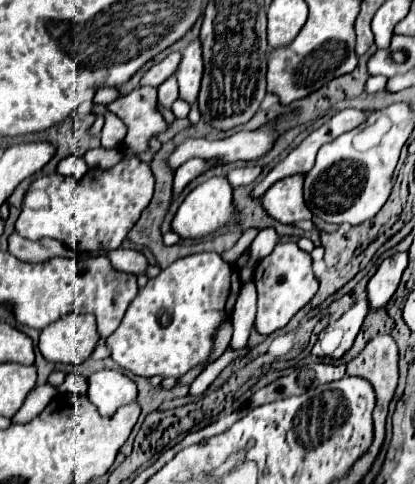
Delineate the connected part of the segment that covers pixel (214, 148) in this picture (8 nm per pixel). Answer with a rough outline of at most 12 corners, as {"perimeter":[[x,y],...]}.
{"perimeter":[[237,132],[223,140],[185,140],[167,158],[175,172],[189,158],[213,166],[257,162],[277,136]]}

